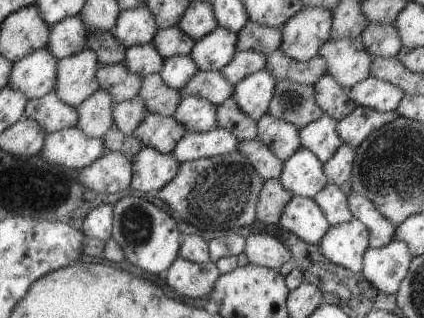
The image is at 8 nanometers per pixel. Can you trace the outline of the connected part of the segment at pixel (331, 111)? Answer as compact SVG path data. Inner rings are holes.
M329 74L322 76L314 87L316 105L322 109L325 116L340 122L344 117L350 116L357 107L347 99L348 90L344 90L335 83L334 77Z

